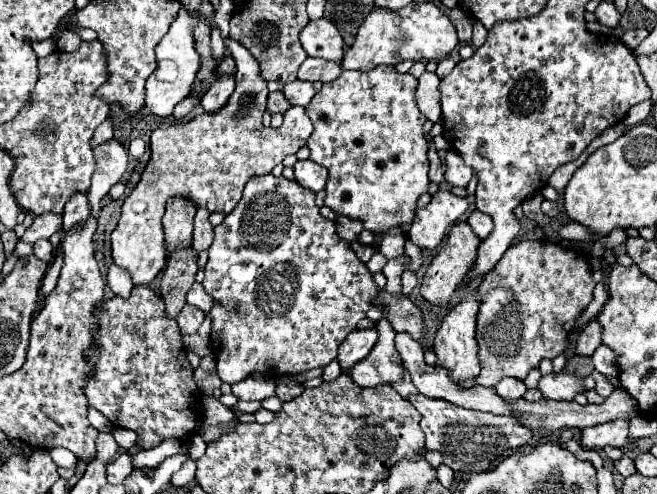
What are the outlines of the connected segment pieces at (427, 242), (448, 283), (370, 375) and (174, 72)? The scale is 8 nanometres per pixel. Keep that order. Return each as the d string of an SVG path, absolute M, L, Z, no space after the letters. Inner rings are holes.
M438 191L432 195L432 201L416 211L408 239L422 249L436 249L450 223L462 217L468 207L468 199L456 197L452 191Z
M458 221L456 225L452 225L444 247L432 259L430 267L426 269L426 275L424 275L422 285L420 285L420 295L432 305L440 305L440 307L448 305L452 295L454 295L454 291L456 291L456 287L464 279L464 273L468 273L468 269L474 265L478 245L480 245L480 239L472 233L472 229L470 229L470 225L466 221Z
M378 321L376 329L380 337L372 353L368 353L360 365L346 369L346 375L350 375L350 379L360 387L376 387L402 379L402 359L394 347L396 331L388 321Z
M182 9L178 19L172 23L170 31L162 37L160 45L156 47L156 71L146 81L146 107L158 117L170 117L174 107L192 93L196 71L200 69L200 55L194 49L192 37L192 17Z

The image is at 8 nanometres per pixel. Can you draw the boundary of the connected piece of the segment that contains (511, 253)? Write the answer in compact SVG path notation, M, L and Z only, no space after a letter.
M520 241L516 245L510 245L508 251L502 255L502 259L496 263L496 267L484 275L478 287L480 309L476 321L476 341L478 341L478 359L482 367L478 383L482 387L494 387L504 377L496 385L496 393L506 401L522 399L526 387L520 379L526 379L526 375L532 369L538 369L542 359L554 359L560 353L564 353L570 331L576 327L578 317L592 301L594 285L596 283L592 279L590 261L584 255L578 255L576 251L546 241Z

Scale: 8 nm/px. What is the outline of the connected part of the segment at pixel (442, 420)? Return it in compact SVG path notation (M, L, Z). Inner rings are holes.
M420 393L410 395L408 401L422 415L420 427L426 435L426 449L440 451L442 463L448 465L452 471L462 471L462 473L488 471L494 465L494 459L502 457L508 449L520 449L530 445L534 437L530 429L526 429L512 417L498 417L492 413L464 409L444 399L430 399Z

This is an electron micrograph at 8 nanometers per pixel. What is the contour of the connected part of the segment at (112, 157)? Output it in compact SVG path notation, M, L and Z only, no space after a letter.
M108 141L100 147L94 149L96 155L96 171L92 175L92 187L88 191L88 203L90 203L90 213L98 219L100 215L100 201L102 197L110 191L114 183L120 181L128 167L128 153L126 147L118 141Z

